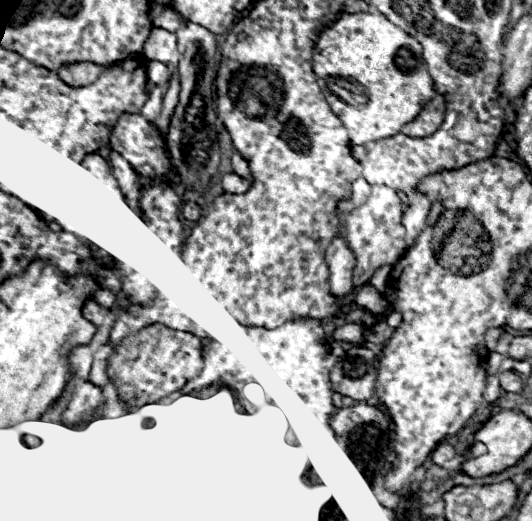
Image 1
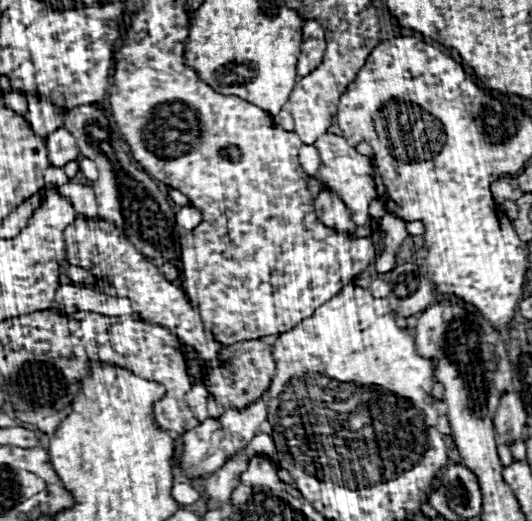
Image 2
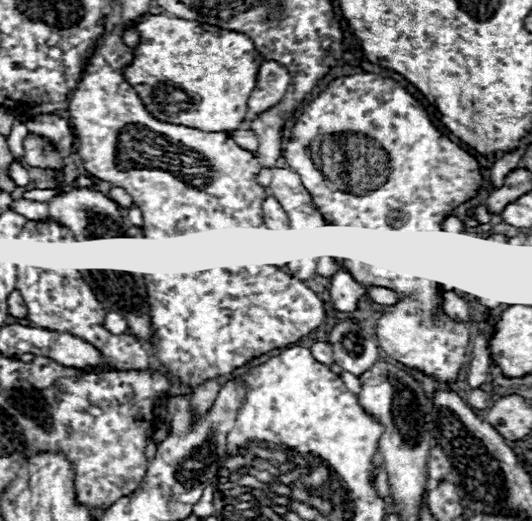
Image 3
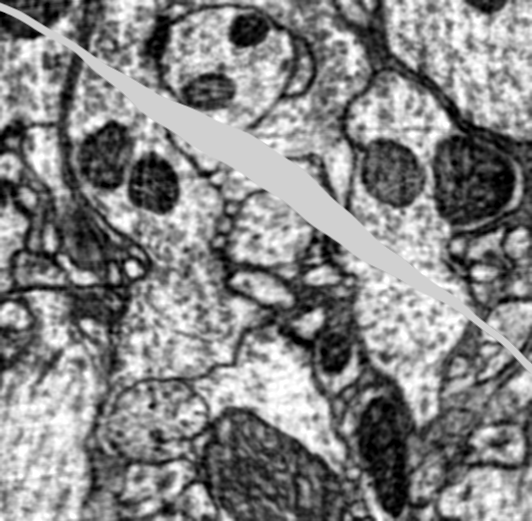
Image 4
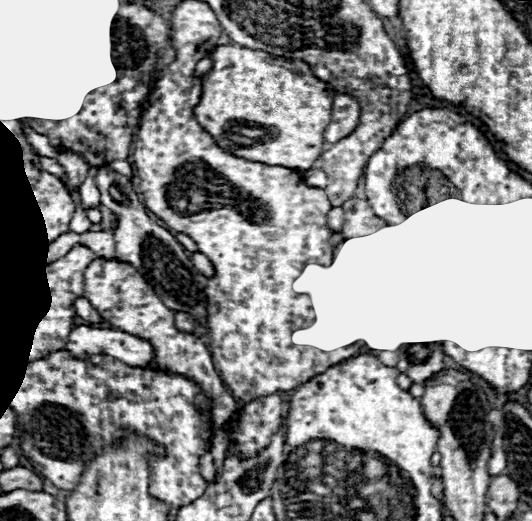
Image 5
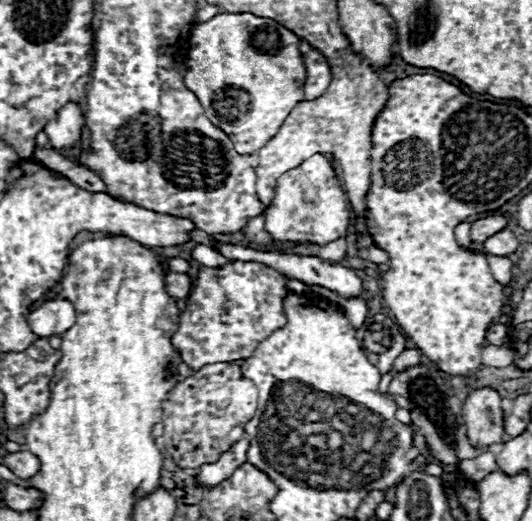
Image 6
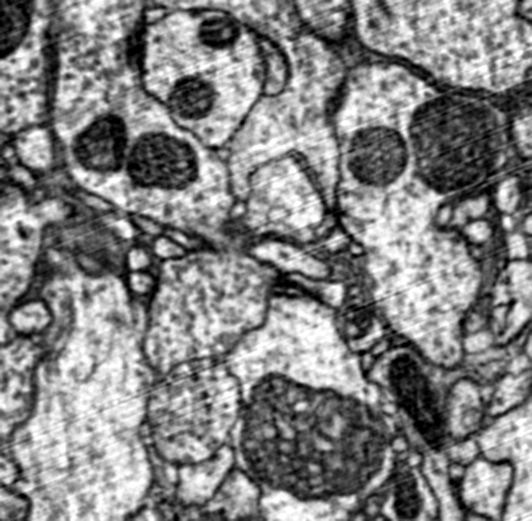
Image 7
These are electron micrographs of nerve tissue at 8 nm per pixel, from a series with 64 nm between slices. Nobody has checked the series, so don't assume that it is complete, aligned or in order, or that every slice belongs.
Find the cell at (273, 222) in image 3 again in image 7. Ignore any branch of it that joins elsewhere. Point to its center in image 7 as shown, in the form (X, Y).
(289, 258)

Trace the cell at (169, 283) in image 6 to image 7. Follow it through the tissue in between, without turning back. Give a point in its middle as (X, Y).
(140, 283)

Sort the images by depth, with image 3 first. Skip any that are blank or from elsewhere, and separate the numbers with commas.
3, 5, 2, 1, 4, 7, 6

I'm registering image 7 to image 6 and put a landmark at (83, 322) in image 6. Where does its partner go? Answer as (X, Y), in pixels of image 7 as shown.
(59, 317)

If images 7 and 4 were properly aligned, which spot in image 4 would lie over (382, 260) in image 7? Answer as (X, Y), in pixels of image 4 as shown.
(372, 292)

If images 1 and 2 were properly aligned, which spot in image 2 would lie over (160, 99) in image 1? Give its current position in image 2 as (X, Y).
(89, 196)

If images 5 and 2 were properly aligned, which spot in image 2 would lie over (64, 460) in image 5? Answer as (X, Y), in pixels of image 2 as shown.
(49, 411)

